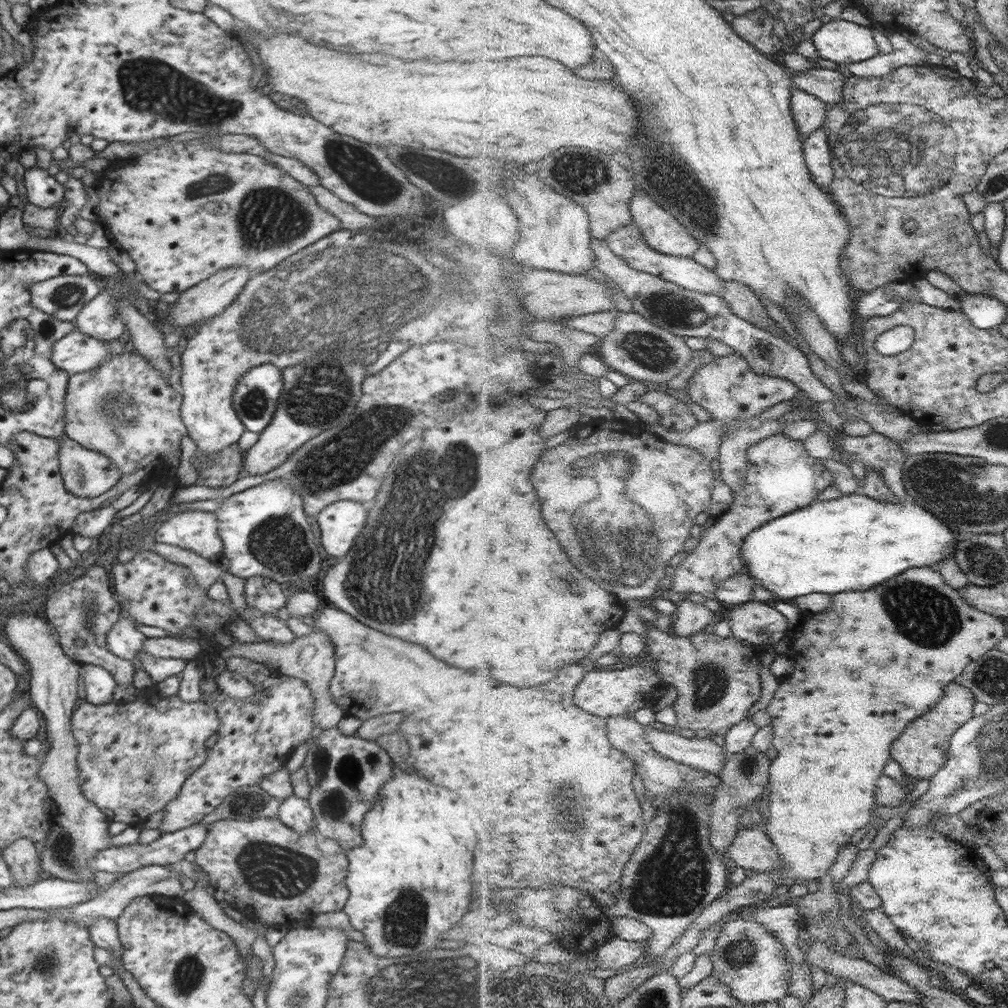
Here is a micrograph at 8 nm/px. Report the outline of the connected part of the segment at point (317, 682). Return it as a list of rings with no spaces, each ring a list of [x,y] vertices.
[[[312,625],[313,631],[306,636],[296,637],[291,643],[235,643],[230,647],[220,650],[220,657],[227,659],[230,657],[248,658],[254,662],[261,662],[266,666],[275,669],[276,672],[303,680],[310,689],[311,695],[315,698],[312,721],[317,730],[330,729],[346,717],[345,713],[333,701],[330,694],[330,681],[335,675],[334,647],[331,640],[325,634]]]

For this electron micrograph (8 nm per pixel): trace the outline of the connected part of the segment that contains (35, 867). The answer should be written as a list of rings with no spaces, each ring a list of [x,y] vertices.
[[[19,838],[1,851],[2,859],[12,875],[13,886],[32,886],[45,876],[41,870],[39,847],[31,838]]]

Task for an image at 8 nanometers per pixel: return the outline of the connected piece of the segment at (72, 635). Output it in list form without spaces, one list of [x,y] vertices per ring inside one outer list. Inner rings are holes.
[[[91,562],[83,568],[79,578],[71,583],[64,583],[58,586],[58,590],[50,592],[51,595],[44,602],[44,612],[69,657],[79,664],[90,663],[105,668],[114,677],[116,685],[126,686],[132,684],[139,665],[136,661],[124,660],[108,650],[107,634],[121,613],[121,606],[112,597],[108,581],[106,569],[100,563],[96,563],[95,566]]]

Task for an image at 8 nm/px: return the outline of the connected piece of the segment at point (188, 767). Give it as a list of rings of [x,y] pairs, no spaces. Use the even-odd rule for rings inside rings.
[[[143,685],[141,691],[143,695],[137,701],[115,701],[110,703],[110,705],[100,706],[87,702],[84,703],[84,705],[81,705],[78,710],[72,714],[72,735],[74,735],[76,743],[78,743],[78,783],[80,783],[80,787],[82,787],[83,797],[87,798],[90,802],[93,802],[106,816],[110,816],[112,820],[121,820],[128,824],[128,826],[140,827],[142,827],[143,823],[151,814],[164,809],[168,802],[177,797],[177,794],[180,793],[186,780],[190,778],[190,776],[200,768],[199,766],[206,758],[208,758],[208,750],[210,749],[206,748],[204,743],[208,738],[214,736],[218,728],[220,728],[220,720],[218,719],[216,710],[211,706],[208,706],[204,700],[186,702],[177,694],[174,696],[160,696],[153,686],[151,689],[148,689]]]

